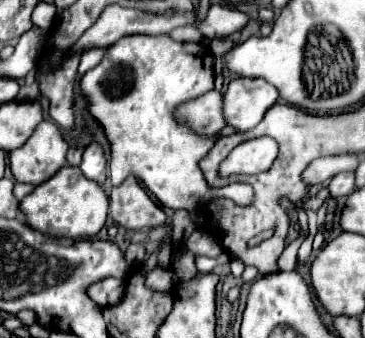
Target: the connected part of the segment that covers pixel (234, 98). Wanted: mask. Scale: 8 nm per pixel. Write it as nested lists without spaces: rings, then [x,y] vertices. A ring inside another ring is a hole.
[[[235,78],[225,92],[225,118],[237,132],[249,132],[263,120],[277,98],[277,88],[263,78]]]

